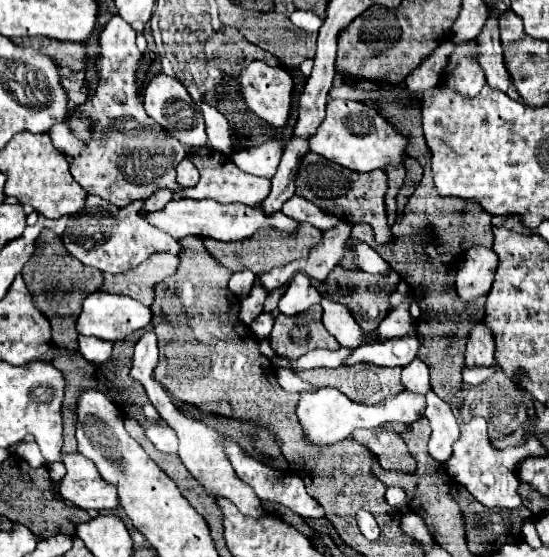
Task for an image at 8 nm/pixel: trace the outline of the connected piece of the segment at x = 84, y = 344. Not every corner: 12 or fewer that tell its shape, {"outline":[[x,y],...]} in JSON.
{"outline":[[80,336],[80,354],[102,364],[110,358],[112,344]]}

